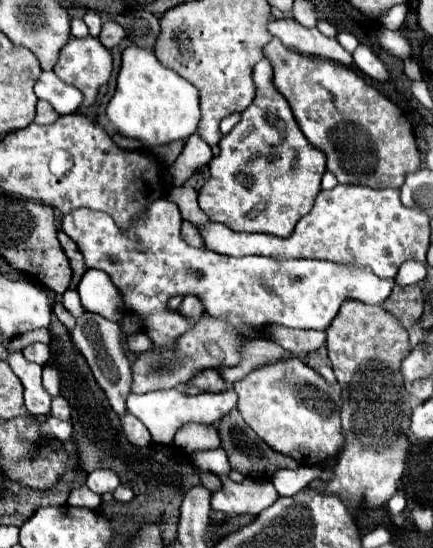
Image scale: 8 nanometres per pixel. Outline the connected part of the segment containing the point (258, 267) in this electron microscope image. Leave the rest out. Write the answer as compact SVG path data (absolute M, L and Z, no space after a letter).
M160 198L152 202L144 216L132 220L132 228L118 228L118 224L106 214L88 208L76 208L62 218L62 230L76 242L80 254L84 256L86 268L98 268L110 274L112 282L118 284L122 298L126 300L126 310L140 314L144 318L144 332L156 346L172 348L176 336L184 334L186 328L192 328L192 322L182 320L178 312L170 312L166 302L174 296L198 296L206 306L206 312L212 316L234 316L234 324L248 326L270 326L280 324L288 328L308 328L308 330L326 330L332 318L336 316L340 304L346 298L356 298L366 304L382 304L394 288L394 280L382 280L368 266L360 264L336 264L330 260L288 260L276 262L264 256L246 256L232 258L220 256L204 248L192 248L180 238L182 216L174 202Z

